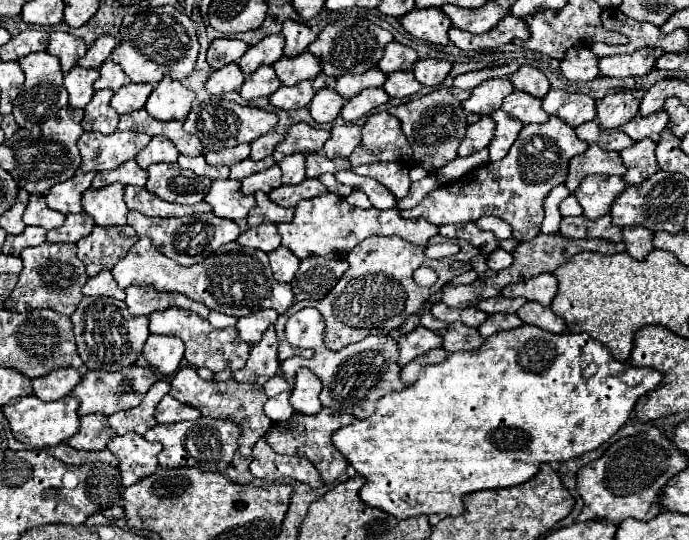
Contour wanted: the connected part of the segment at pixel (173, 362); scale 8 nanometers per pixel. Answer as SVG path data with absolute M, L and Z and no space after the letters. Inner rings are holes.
M150 335L142 349L144 359L162 375L172 375L184 357L184 343L178 337Z

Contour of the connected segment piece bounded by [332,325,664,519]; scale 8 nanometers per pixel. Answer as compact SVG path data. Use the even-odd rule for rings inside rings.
M522 325L518 329L502 331L502 333L496 333L494 337L488 337L484 341L484 345L476 351L458 351L458 353L448 355L448 359L442 361L442 363L426 365L420 373L420 379L414 385L406 387L400 393L388 393L386 397L382 397L378 401L374 415L370 415L368 419L362 419L362 421L356 419L352 425L338 429L332 435L332 443L338 447L338 451L344 453L348 463L362 477L366 477L366 485L360 489L360 497L370 507L378 507L378 509L382 509L382 511L398 517L398 519L416 517L416 515L432 515L432 513L438 513L442 517L462 515L466 511L462 499L468 493L482 491L482 489L514 487L518 483L532 479L536 475L540 463L568 461L568 459L574 459L574 457L578 457L586 451L598 449L628 421L636 401L644 393L652 391L662 379L664 379L662 373L654 371L650 367L634 367L630 363L616 361L612 357L610 349L606 349L606 345L602 345L600 341L592 339L588 333L550 333L550 331L538 329L536 325Z

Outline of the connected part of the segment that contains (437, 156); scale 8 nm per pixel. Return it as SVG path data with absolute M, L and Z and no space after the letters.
M440 87L434 93L428 93L404 105L388 109L390 115L400 119L402 131L410 147L414 149L416 165L424 167L426 171L438 171L442 165L458 157L458 145L462 143L466 127L468 127L462 101L468 97L470 97L470 91L456 89L456 87Z

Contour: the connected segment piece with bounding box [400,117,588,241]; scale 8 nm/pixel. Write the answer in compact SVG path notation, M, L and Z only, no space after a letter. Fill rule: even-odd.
M550 117L542 125L524 125L518 139L514 141L508 155L498 163L486 163L454 183L442 185L434 193L428 193L420 205L408 211L400 211L404 219L426 219L432 225L466 223L478 221L484 215L494 215L504 219L514 229L516 241L532 241L540 233L544 219L542 199L546 193L566 181L568 161L588 149L580 141L570 125L558 117Z

